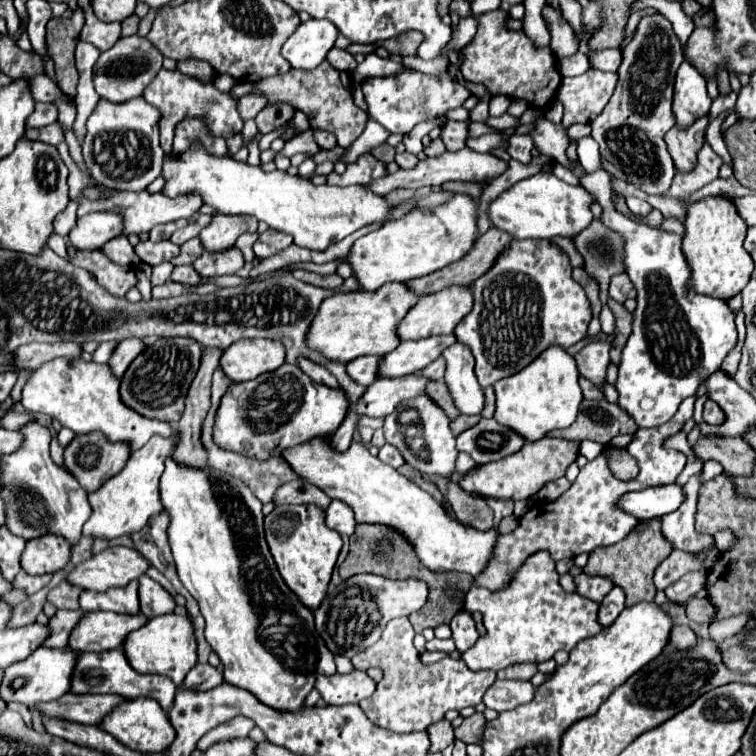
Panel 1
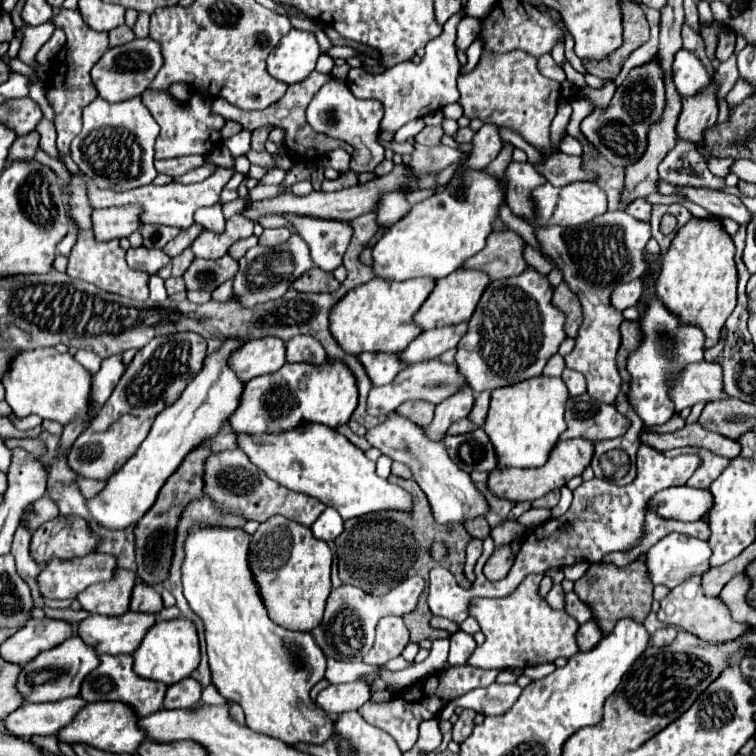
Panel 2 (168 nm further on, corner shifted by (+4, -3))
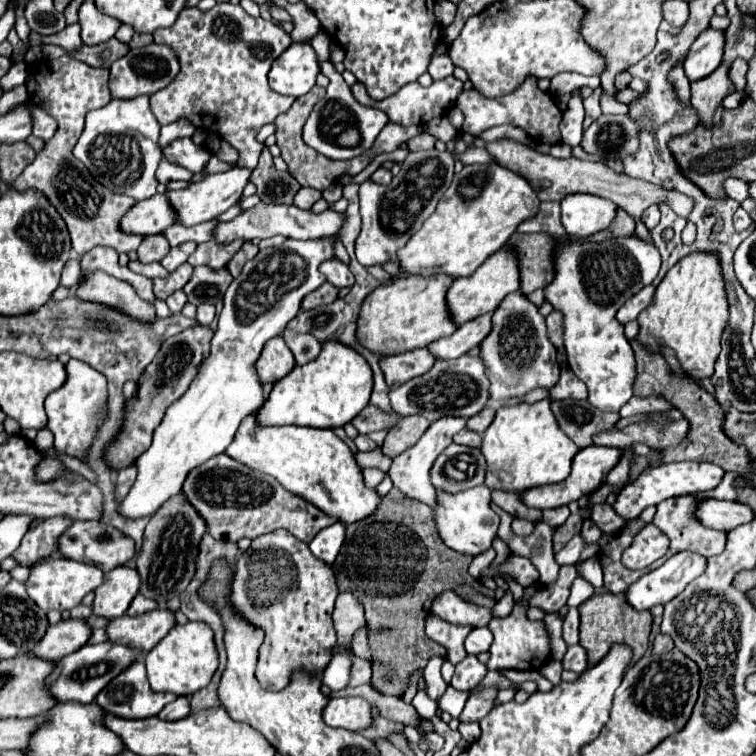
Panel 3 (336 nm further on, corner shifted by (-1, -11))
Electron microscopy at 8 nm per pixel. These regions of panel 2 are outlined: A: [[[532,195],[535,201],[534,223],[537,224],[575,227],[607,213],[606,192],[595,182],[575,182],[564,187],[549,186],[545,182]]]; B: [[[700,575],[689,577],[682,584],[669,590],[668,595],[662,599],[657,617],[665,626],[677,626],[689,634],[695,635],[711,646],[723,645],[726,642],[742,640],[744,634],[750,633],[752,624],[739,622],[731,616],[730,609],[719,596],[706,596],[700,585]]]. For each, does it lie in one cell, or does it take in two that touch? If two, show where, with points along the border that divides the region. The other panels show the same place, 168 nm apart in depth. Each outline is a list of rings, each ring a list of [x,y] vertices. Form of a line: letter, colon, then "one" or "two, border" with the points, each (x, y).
A: one
B: one

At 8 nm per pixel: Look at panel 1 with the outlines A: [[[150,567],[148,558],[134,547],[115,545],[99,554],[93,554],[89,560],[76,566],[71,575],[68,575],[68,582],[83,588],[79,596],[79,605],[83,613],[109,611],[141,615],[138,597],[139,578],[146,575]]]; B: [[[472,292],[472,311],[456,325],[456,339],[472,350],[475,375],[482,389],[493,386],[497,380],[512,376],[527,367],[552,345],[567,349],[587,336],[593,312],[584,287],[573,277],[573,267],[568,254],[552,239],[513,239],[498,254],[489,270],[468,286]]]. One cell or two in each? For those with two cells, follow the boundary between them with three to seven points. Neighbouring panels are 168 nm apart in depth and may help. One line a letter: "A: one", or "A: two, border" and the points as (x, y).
A: two, border (138, 580), (132, 579), (123, 586), (109, 587), (100, 591), (82, 589)
B: one

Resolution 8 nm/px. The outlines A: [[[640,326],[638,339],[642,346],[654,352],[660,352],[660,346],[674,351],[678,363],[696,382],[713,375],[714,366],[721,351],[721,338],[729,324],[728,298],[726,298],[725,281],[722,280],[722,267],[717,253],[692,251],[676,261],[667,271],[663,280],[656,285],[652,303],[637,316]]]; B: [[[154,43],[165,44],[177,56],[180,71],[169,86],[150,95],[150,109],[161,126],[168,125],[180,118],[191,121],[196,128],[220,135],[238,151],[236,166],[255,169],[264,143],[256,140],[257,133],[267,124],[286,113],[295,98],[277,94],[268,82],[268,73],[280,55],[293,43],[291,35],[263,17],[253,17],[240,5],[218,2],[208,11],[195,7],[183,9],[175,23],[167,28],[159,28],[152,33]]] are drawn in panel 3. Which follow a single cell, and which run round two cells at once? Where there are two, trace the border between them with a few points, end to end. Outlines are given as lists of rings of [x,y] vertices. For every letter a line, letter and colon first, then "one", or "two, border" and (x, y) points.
A: one
B: one

